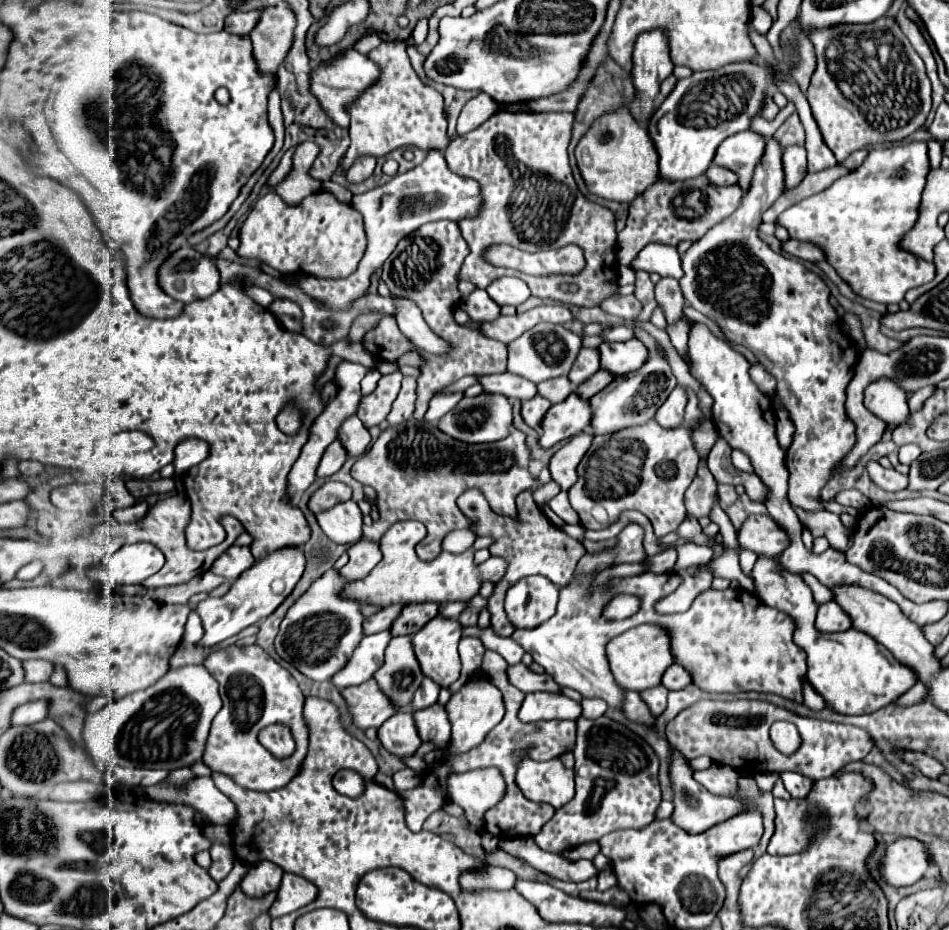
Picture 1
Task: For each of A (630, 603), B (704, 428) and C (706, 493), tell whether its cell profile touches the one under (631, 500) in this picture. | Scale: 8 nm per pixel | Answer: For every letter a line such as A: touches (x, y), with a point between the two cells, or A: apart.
A: apart
B: touches (693, 444)
C: touches (687, 488)

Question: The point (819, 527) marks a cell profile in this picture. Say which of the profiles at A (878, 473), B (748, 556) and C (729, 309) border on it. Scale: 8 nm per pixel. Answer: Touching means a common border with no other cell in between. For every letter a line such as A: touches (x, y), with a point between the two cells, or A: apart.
A: apart
B: apart
C: touches (808, 509)

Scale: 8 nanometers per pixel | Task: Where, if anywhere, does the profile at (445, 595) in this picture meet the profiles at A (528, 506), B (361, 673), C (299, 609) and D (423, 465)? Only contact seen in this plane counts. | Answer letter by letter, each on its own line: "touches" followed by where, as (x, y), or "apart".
A: touches (505, 566)
B: apart
C: touches (347, 597)
D: touches (418, 543)

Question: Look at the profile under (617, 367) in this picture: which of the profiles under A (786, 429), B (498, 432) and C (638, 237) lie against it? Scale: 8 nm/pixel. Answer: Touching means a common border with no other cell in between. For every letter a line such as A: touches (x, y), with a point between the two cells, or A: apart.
A: apart
B: apart
C: apart

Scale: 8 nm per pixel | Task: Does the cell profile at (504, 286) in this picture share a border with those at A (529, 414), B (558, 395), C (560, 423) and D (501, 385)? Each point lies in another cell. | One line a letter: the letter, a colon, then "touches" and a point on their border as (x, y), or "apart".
A: apart
B: apart
C: apart
D: apart

